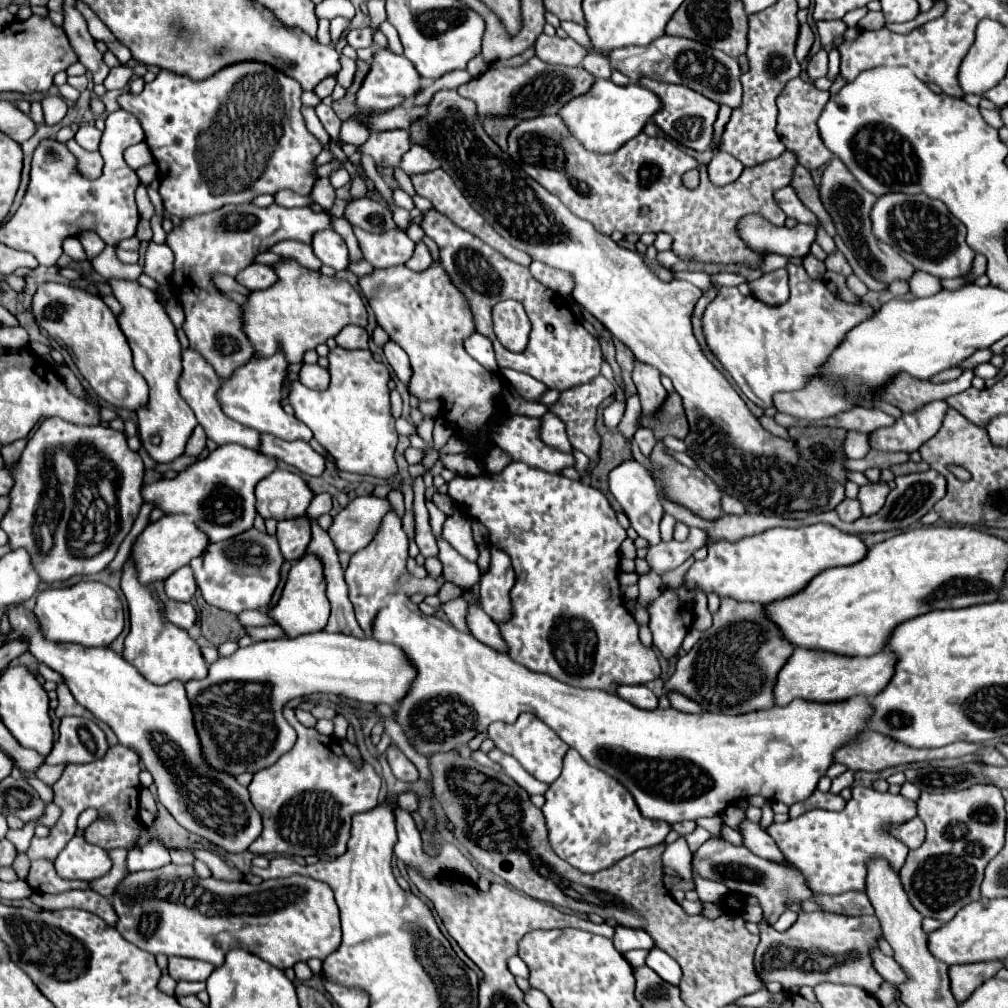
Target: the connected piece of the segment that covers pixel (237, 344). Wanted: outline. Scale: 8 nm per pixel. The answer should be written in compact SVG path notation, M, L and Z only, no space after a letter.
M244 204L224 206L212 214L182 220L182 224L168 234L166 244L176 256L170 288L182 302L186 314L182 328L190 340L190 348L202 354L202 358L212 364L222 380L228 380L252 358L252 346L248 346L248 340L240 330L240 306L226 300L214 288L212 274L224 272L236 276L258 252L268 250L268 246L280 240L298 240L310 244L316 232L330 228L332 218L326 212L312 212L310 208L282 208L276 204L268 208Z

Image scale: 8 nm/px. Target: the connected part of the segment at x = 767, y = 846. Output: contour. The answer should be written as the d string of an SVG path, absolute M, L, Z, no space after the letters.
M744 822L742 824L742 828L740 828L740 832L742 832L742 836L744 836L744 846L752 852L752 854L756 854L756 856L760 856L760 858L764 858L764 860L770 860L770 862L780 862L780 864L788 864L788 860L784 858L784 854L780 852L780 848L776 846L776 842L774 842L774 838L768 834L768 832L764 832L762 828L760 828L760 824L754 824L754 822Z

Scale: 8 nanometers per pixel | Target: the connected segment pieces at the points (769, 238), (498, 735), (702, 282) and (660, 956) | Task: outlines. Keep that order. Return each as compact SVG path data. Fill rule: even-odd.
M748 214L738 222L740 240L756 254L782 254L806 256L816 238L816 228L796 224L794 228L778 228L764 220L760 214Z
M524 712L518 716L518 720L514 724L504 724L504 722L494 722L488 728L488 734L492 738L492 742L506 754L514 756L524 770L528 770L534 778L542 780L542 782L554 782L560 772L562 772L562 758L568 752L568 744L562 742L552 728L548 728L540 718L536 718L530 712Z
M674 272L674 278L688 280L688 282L692 282L694 286L698 286L702 292L712 290L712 288L718 288L718 286L712 282L712 276L706 274L706 272Z
M652 948L648 958L646 958L646 966L650 966L662 980L670 982L670 984L678 984L682 978L682 970L680 966L662 950Z

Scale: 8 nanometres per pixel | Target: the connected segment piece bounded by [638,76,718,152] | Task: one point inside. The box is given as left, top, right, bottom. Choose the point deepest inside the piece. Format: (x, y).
(687, 117)

